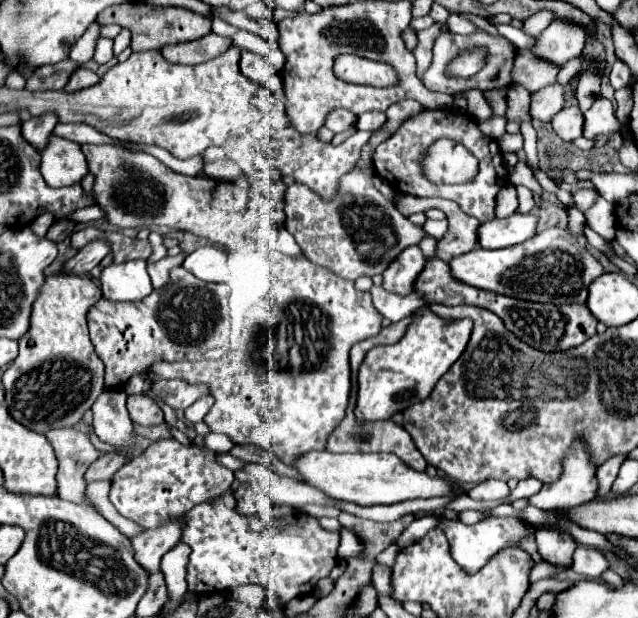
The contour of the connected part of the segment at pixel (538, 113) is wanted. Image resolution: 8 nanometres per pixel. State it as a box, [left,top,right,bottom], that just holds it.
[532,82,564,122]

